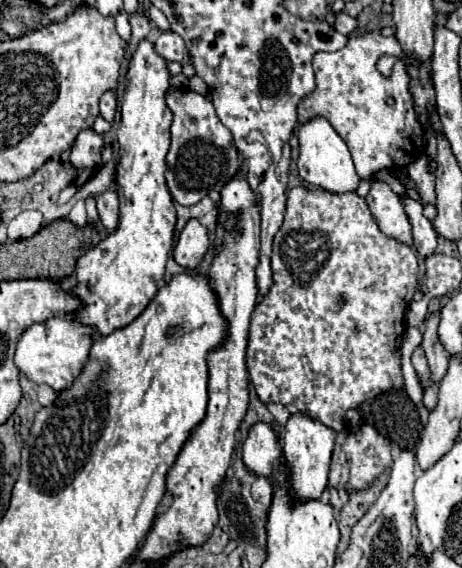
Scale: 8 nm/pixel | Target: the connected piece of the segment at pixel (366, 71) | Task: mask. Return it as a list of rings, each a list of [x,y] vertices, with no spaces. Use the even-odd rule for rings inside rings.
[[[380,31],[350,35],[344,49],[316,53],[312,59],[316,87],[298,105],[300,123],[316,115],[328,119],[334,131],[348,145],[360,177],[372,177],[380,169],[406,167],[424,153],[424,133],[416,121],[416,111],[408,93],[406,67],[402,61],[396,61],[392,75],[382,77],[382,73],[376,69],[382,55],[400,57],[402,49],[396,37],[384,37]],[[388,97],[394,99],[394,107],[388,107]]]

